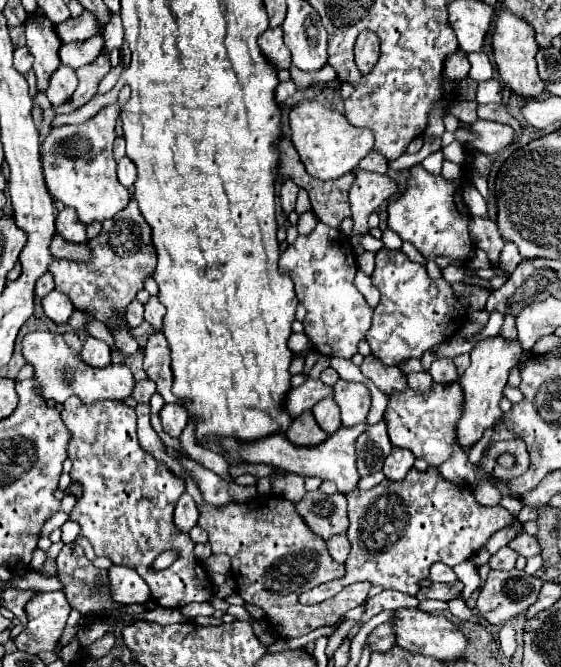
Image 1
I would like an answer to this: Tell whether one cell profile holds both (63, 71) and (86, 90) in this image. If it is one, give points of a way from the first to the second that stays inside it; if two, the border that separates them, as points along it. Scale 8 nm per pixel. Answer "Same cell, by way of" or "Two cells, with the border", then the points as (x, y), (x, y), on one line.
Two cells, with the border (52, 107), (67, 103), (72, 98), (72, 95), (75, 93), (75, 90), (77, 89), (77, 86), (79, 84), (76, 70)

